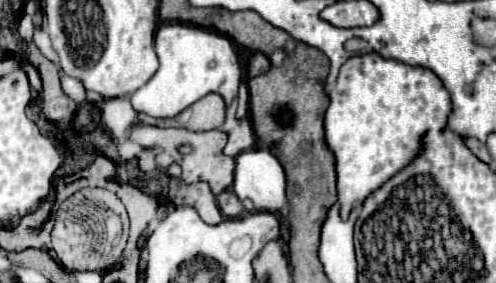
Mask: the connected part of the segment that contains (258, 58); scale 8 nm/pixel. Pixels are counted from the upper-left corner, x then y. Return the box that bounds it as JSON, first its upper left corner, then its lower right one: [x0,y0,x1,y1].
[246,52,270,76]

